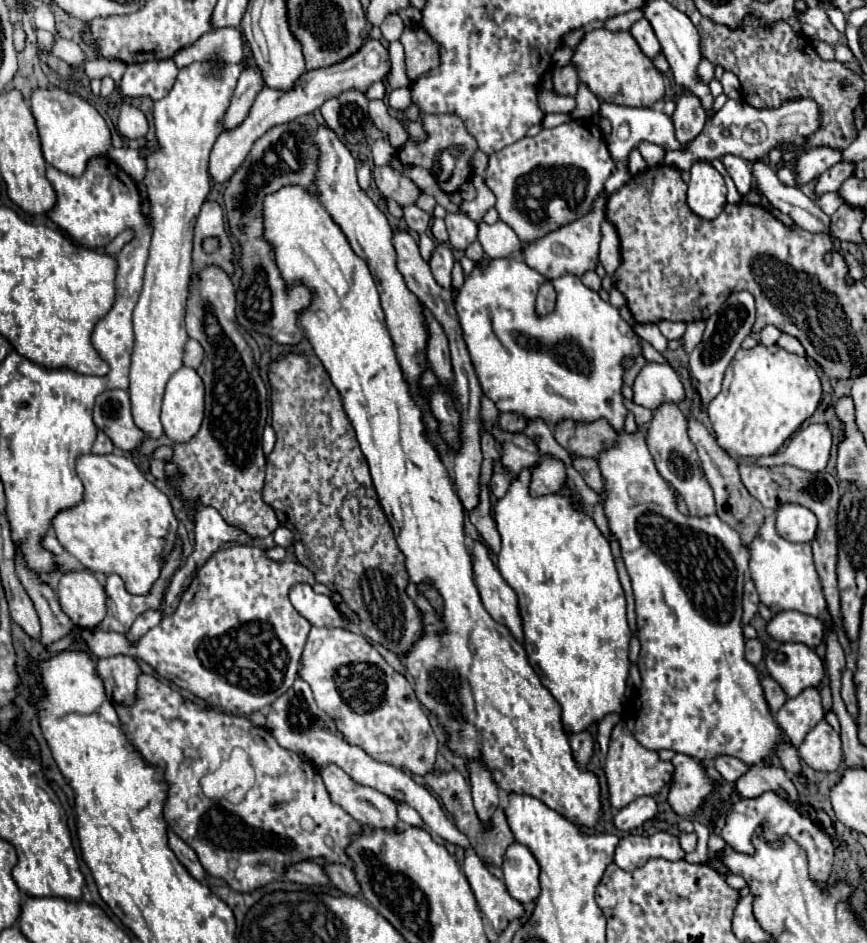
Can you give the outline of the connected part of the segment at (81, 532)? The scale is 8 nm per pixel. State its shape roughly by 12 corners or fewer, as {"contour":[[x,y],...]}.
{"contour":[[118,448],[82,455],[54,517],[88,571],[148,595],[178,539],[170,499]]}

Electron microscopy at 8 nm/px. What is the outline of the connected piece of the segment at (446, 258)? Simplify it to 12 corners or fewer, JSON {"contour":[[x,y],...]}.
{"contour":[[436,245],[428,265],[436,283],[452,285],[452,251]]}

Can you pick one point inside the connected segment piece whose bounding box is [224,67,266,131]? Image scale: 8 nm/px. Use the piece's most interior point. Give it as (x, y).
(251, 81)

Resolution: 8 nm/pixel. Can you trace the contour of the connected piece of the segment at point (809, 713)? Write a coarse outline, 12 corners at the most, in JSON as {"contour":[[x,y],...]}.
{"contour":[[804,689],[776,713],[786,737],[802,745],[824,719],[818,689]]}

